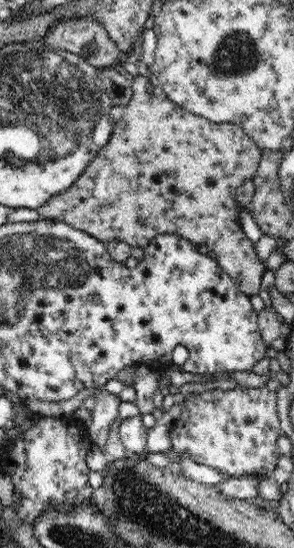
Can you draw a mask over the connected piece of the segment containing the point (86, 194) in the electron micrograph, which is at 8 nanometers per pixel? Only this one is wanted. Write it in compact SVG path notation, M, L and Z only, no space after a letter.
M142 75L133 78L133 94L130 102L124 106L122 118L115 123L110 134L110 140L106 142L106 146L102 146L102 150L98 152L89 165L86 166L84 172L80 174L78 180L70 186L63 194L50 198L44 206L37 209L40 219L60 220L73 226L76 230L84 231L86 234L97 238L99 241L105 243L106 241L122 241L128 245L146 248L152 242L153 238L163 234L177 234L181 237L192 241L195 245L204 244L208 250L214 250L216 253L215 259L218 264L227 272L237 283L239 289L246 294L246 296L256 296L260 292L260 282L262 276L267 271L266 266L258 259L256 250L254 250L254 243L244 234L238 222L238 204L236 191L242 186L241 184L248 179L252 179L256 170L258 170L259 162L262 153L259 146L239 127L230 123L215 123L206 120L204 117L196 116L189 110L178 106L172 102L163 92L161 86L155 88L149 87L146 77Z

